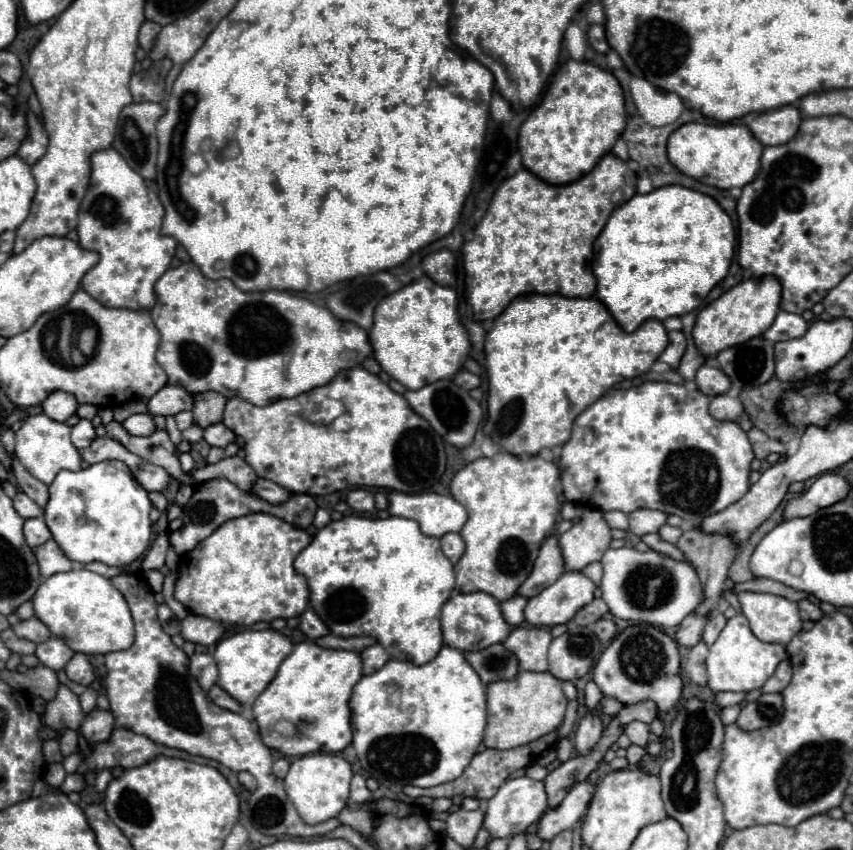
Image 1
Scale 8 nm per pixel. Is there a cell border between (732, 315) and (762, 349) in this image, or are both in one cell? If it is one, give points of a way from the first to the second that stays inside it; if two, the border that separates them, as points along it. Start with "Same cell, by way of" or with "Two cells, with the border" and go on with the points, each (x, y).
Two cells, with the border (713, 360), (721, 351), (724, 351), (729, 347), (734, 347), (746, 343), (749, 339), (753, 339), (753, 337), (762, 336)

